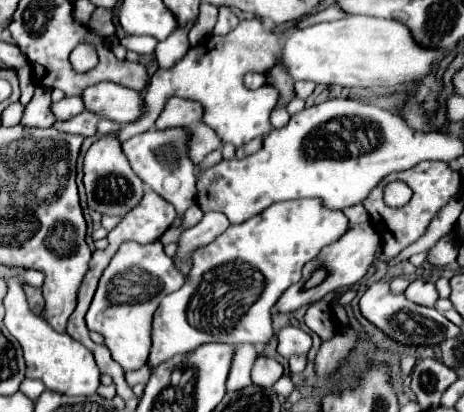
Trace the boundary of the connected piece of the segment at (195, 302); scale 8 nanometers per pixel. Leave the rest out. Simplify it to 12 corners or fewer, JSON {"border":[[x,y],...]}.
{"border":[[277,202],[195,250],[153,314],[155,368],[267,344],[343,210]]}

